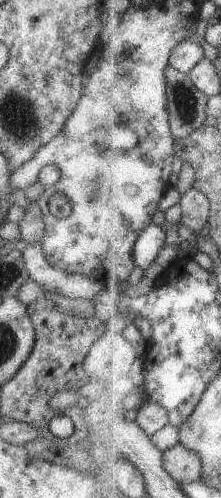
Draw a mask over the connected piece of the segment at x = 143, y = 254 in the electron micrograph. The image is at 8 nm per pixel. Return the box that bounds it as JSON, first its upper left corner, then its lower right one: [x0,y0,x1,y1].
[135,224,168,274]

